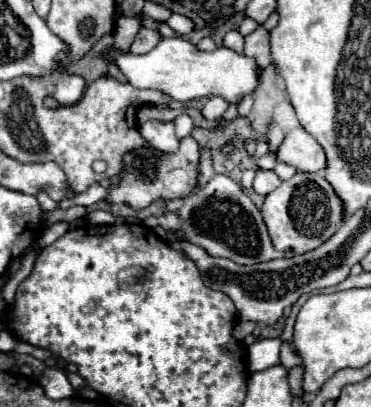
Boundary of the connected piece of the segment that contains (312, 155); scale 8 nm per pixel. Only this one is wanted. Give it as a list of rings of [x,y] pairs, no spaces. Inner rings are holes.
[[[303,129],[289,131],[277,149],[277,161],[295,167],[297,171],[321,171],[325,167],[325,151]]]

